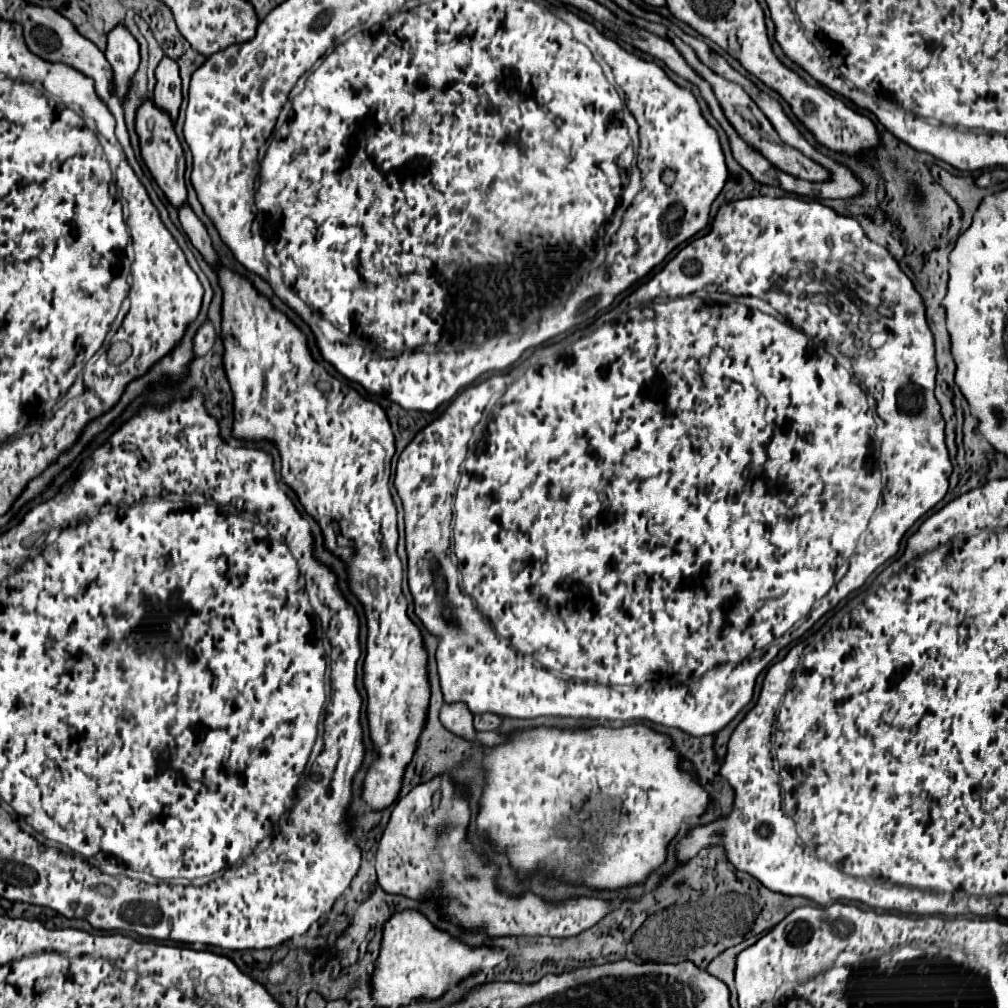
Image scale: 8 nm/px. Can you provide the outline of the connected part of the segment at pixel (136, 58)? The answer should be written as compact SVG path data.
M124 24L114 26L112 32L108 32L108 48L106 48L106 58L112 64L114 70L114 84L116 84L116 96L122 100L128 84L140 64L140 54L138 54L138 42L136 38L128 32Z

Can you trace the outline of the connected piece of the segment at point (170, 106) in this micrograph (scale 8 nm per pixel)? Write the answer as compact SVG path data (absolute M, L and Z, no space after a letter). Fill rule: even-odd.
M164 56L156 68L156 88L154 88L154 102L162 110L170 114L172 120L178 118L178 108L182 102L180 92L180 74L178 66L172 58Z

